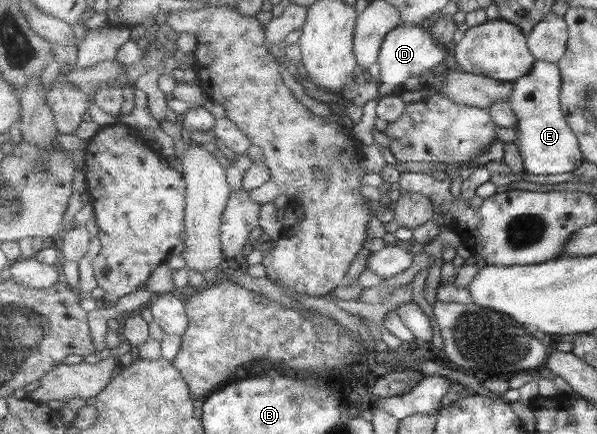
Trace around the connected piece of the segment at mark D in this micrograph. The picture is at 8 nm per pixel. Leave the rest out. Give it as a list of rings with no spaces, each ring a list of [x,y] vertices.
[[[413,24],[397,26],[393,32],[387,34],[378,58],[381,74],[379,81],[381,97],[391,95],[397,86],[401,87],[405,84],[407,78],[411,78],[411,76],[418,78],[427,70],[431,70],[433,66],[441,64],[445,53],[445,51],[441,51],[441,45],[435,41],[430,30]]]

